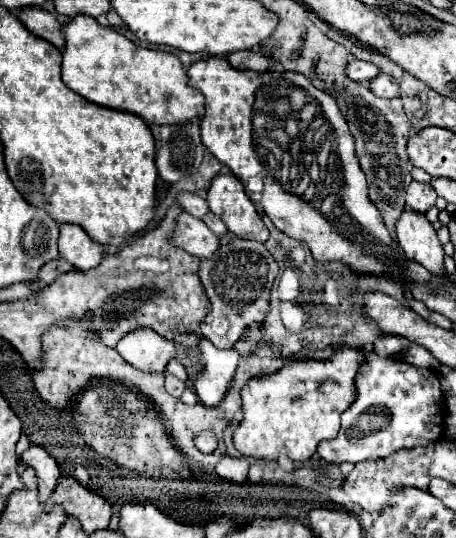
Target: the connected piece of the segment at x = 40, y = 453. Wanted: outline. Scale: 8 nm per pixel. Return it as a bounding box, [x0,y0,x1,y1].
[22,445,60,503]

